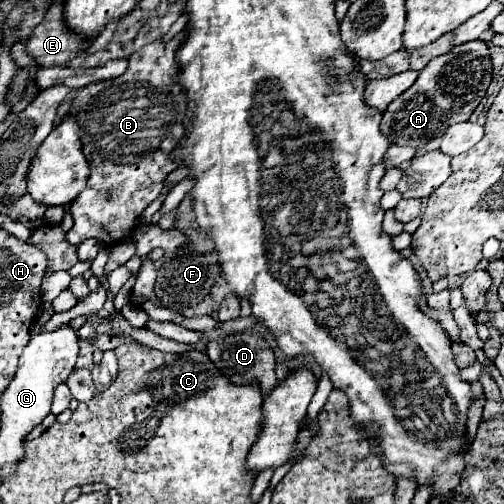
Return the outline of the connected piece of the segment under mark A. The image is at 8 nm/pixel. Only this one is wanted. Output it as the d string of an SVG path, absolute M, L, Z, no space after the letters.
M470 41L450 53L434 57L418 75L414 85L396 97L384 111L380 131L390 143L422 149L434 137L442 137L452 123L468 121L492 79L492 61L484 41Z

